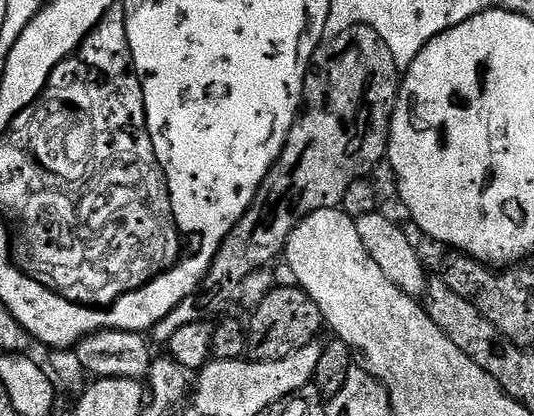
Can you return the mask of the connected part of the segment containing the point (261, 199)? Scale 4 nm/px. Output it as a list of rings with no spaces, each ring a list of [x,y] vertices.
[[[364,25],[349,28],[335,38],[327,38],[324,43],[324,46],[319,44],[314,47],[303,85],[303,105],[287,137],[287,147],[268,172],[245,217],[223,241],[215,257],[215,263],[211,265],[207,277],[203,279],[197,297],[181,300],[181,304],[177,304],[177,308],[173,308],[173,312],[169,312],[165,320],[158,322],[149,331],[152,343],[165,344],[173,336],[173,332],[185,328],[185,324],[210,319],[210,314],[222,315],[223,305],[234,294],[236,297],[242,291],[245,280],[249,280],[253,272],[270,267],[272,265],[270,262],[278,254],[280,257],[286,251],[288,236],[309,215],[342,207],[343,197],[349,186],[354,181],[366,179],[375,171],[375,165],[386,159],[387,142],[391,138],[391,117],[395,111],[395,101],[399,98],[401,81],[401,68],[393,60],[389,44],[385,44],[385,40],[381,40],[381,36],[373,32],[373,28]]]

